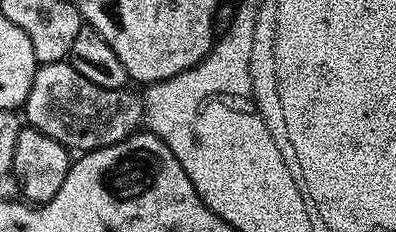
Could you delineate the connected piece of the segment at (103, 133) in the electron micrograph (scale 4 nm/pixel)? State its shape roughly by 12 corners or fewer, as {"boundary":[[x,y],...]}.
{"boundary":[[44,63],[25,122],[78,153],[144,123],[143,96]]}

